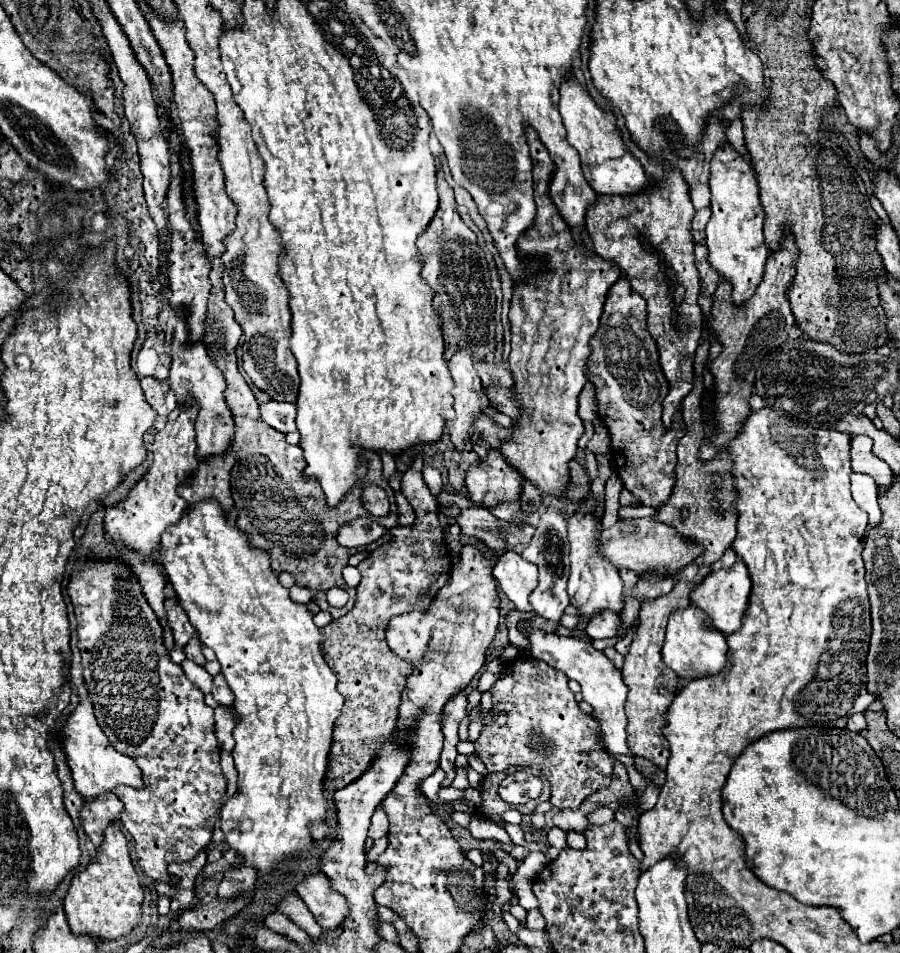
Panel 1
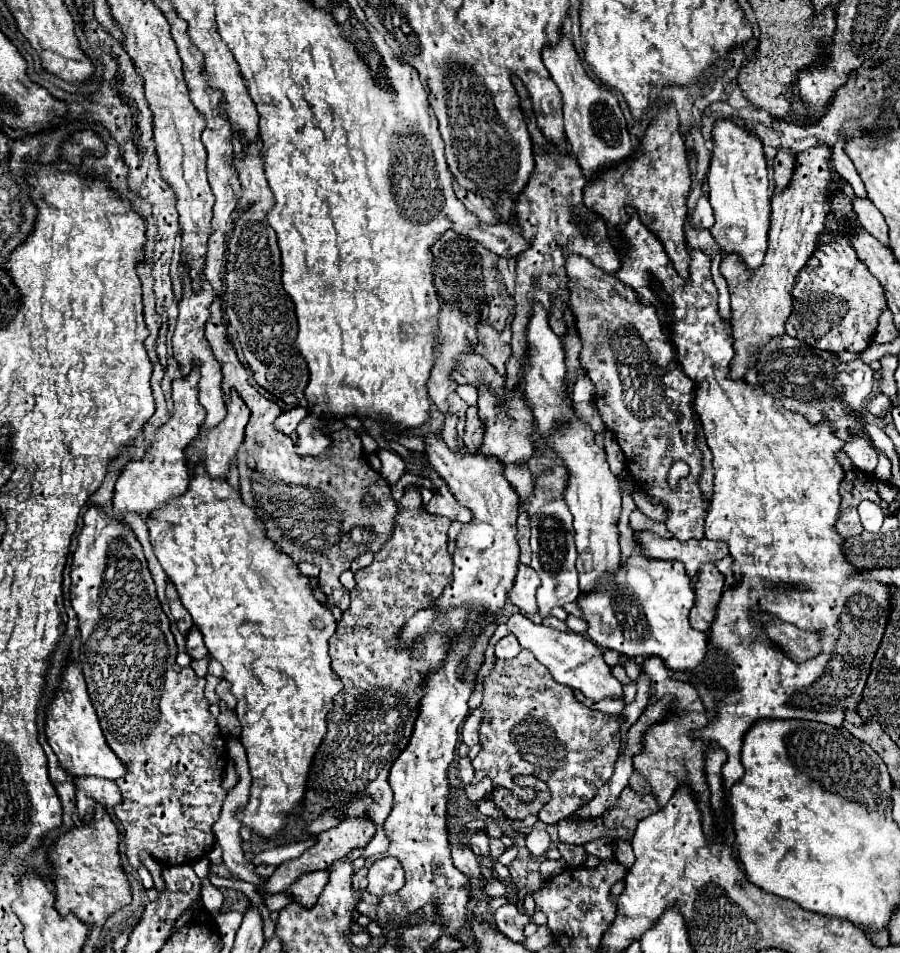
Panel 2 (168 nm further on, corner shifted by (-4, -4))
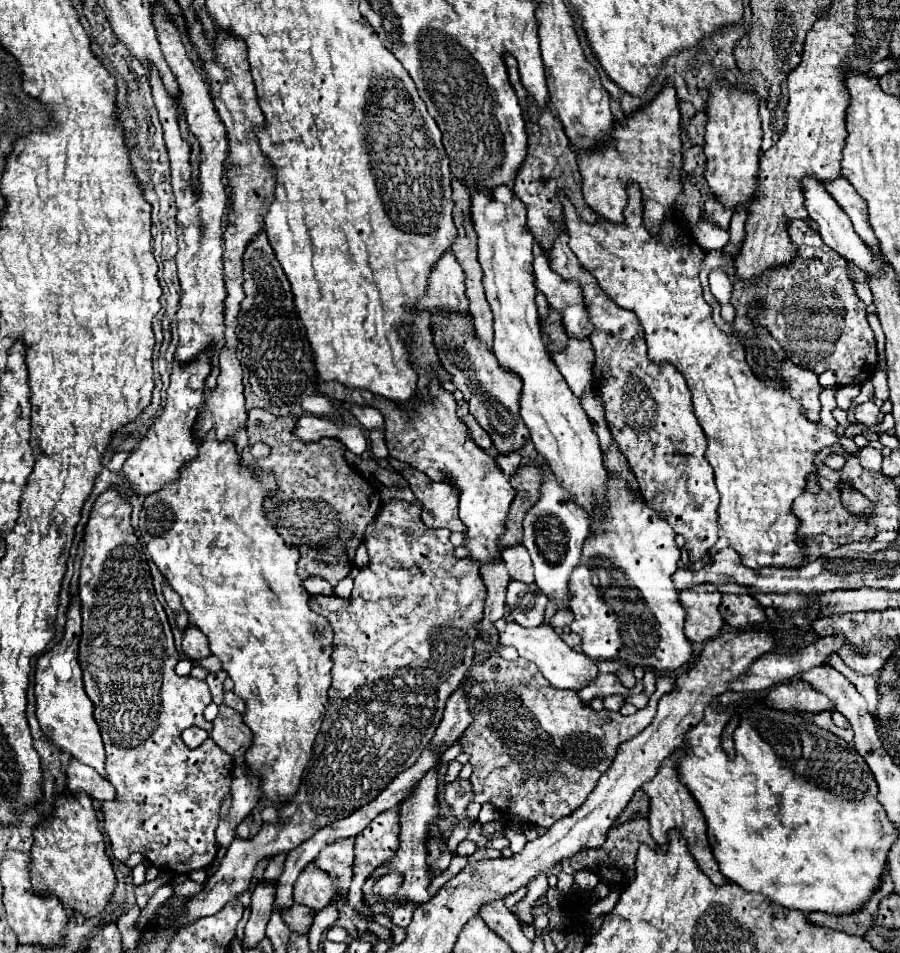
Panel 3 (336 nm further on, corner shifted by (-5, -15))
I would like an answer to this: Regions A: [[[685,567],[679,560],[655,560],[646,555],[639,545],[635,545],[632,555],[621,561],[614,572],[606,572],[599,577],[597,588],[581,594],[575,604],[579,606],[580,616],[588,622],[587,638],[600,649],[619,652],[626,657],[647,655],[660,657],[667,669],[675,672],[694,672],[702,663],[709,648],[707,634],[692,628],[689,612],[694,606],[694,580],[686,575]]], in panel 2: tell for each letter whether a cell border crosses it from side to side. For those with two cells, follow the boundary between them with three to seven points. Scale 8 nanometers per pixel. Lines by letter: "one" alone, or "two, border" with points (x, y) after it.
A: one

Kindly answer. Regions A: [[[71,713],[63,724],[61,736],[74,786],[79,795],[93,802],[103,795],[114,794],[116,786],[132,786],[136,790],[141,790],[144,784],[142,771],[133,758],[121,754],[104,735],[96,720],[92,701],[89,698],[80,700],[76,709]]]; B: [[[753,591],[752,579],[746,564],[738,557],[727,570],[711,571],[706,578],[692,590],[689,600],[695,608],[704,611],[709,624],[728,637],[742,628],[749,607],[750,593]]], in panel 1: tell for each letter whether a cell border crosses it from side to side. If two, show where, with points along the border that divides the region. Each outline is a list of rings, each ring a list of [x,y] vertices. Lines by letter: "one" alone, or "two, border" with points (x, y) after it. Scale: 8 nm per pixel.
A: one
B: one

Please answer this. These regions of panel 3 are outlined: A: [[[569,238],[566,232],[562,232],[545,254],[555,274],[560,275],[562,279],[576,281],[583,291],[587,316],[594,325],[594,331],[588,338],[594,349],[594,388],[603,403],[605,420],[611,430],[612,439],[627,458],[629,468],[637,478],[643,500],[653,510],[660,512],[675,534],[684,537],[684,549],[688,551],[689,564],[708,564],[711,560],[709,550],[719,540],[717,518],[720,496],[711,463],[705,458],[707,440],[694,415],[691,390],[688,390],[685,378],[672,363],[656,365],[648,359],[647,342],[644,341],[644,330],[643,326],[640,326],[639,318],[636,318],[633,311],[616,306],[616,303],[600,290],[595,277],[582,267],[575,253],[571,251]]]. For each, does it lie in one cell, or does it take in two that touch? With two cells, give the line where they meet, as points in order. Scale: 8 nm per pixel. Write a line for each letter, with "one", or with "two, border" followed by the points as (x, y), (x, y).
A: one

